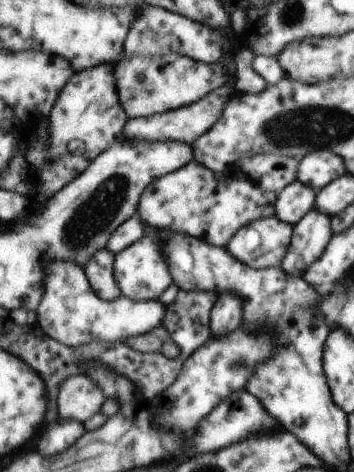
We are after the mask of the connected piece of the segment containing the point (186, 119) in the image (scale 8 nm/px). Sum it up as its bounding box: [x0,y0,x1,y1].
[123,83,235,144]

